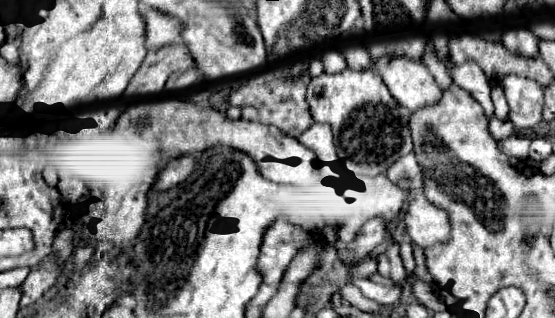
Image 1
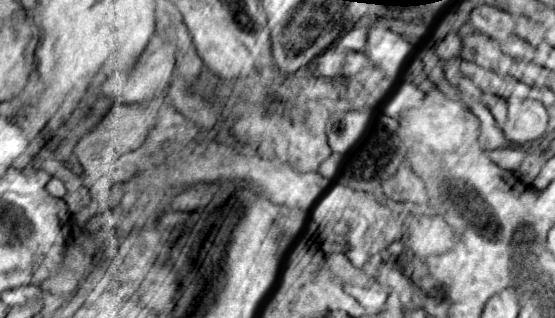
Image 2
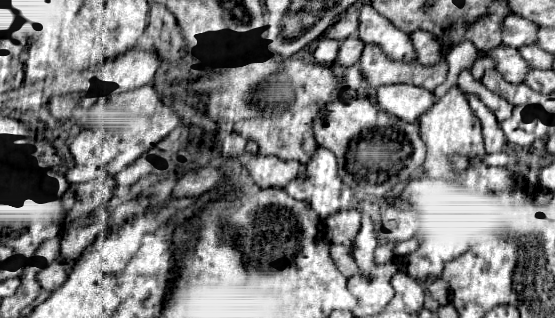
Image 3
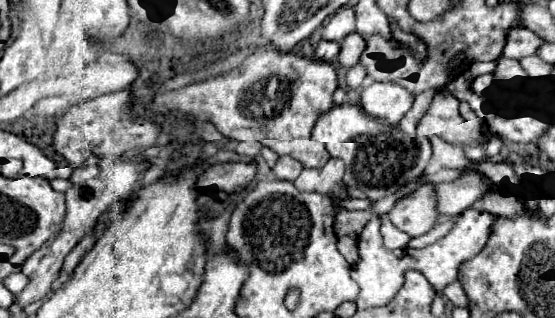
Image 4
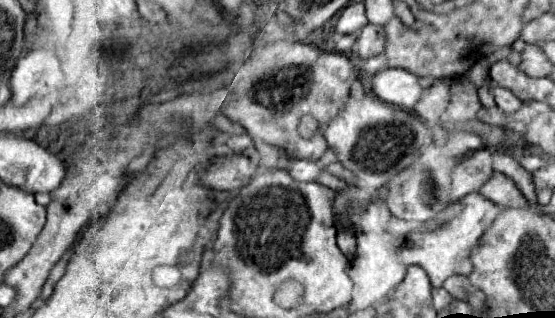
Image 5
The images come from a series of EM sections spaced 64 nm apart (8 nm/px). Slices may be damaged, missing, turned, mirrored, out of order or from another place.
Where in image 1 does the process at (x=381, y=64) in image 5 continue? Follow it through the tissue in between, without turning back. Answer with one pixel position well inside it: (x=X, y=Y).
(x=332, y=60)

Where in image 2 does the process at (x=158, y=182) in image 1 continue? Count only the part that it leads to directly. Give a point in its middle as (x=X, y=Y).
(x=194, y=198)

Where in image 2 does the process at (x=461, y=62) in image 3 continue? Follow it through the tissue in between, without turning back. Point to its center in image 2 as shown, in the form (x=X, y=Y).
(x=447, y=47)

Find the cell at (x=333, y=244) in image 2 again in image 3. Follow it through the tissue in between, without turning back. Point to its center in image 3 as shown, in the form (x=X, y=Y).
(x=343, y=227)

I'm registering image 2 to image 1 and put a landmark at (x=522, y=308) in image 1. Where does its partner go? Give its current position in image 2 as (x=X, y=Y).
(x=521, y=308)

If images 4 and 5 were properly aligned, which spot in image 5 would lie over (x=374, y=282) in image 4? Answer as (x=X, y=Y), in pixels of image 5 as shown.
(x=373, y=280)

